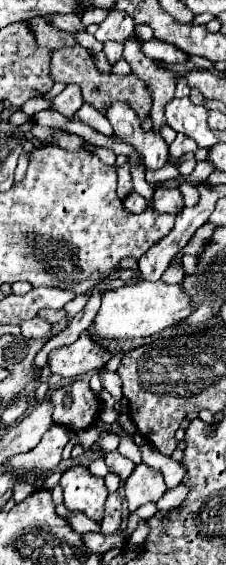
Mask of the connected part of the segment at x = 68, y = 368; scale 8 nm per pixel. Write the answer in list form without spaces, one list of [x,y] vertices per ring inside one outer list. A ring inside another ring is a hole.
[[[81,333],[81,337],[73,345],[51,351],[47,357],[47,367],[51,369],[51,373],[71,379],[103,367],[109,359],[109,351],[99,347],[87,333]]]

